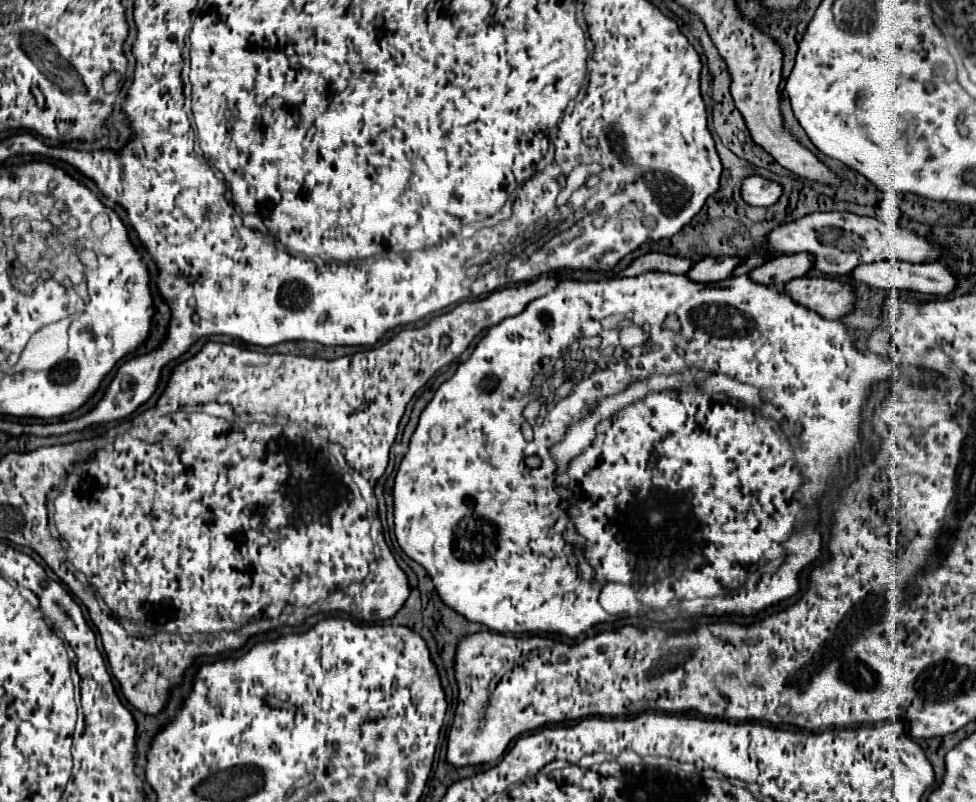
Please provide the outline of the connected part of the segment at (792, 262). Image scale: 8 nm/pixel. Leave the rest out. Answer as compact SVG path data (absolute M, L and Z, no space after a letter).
M787 254L767 260L763 266L757 266L749 276L759 284L787 284L793 278L801 278L811 270L811 254Z

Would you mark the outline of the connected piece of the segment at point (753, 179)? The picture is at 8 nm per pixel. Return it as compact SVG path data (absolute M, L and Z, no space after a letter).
M749 176L743 180L741 194L743 200L751 206L773 206L783 196L783 186L763 176Z

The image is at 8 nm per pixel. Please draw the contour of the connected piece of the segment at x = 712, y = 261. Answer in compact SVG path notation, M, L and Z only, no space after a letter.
M711 256L703 258L693 264L693 268L687 272L689 278L695 282L719 282L723 278L731 278L731 270L739 266L743 258L739 256Z

